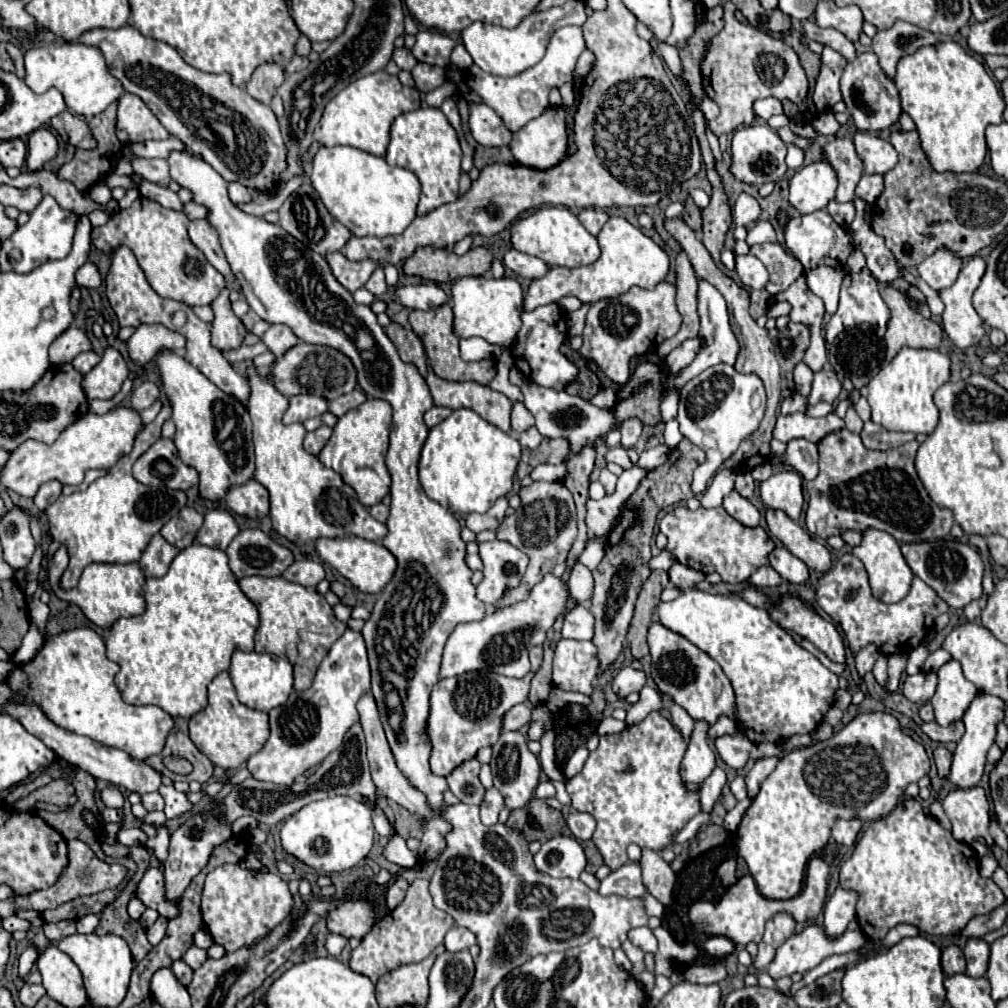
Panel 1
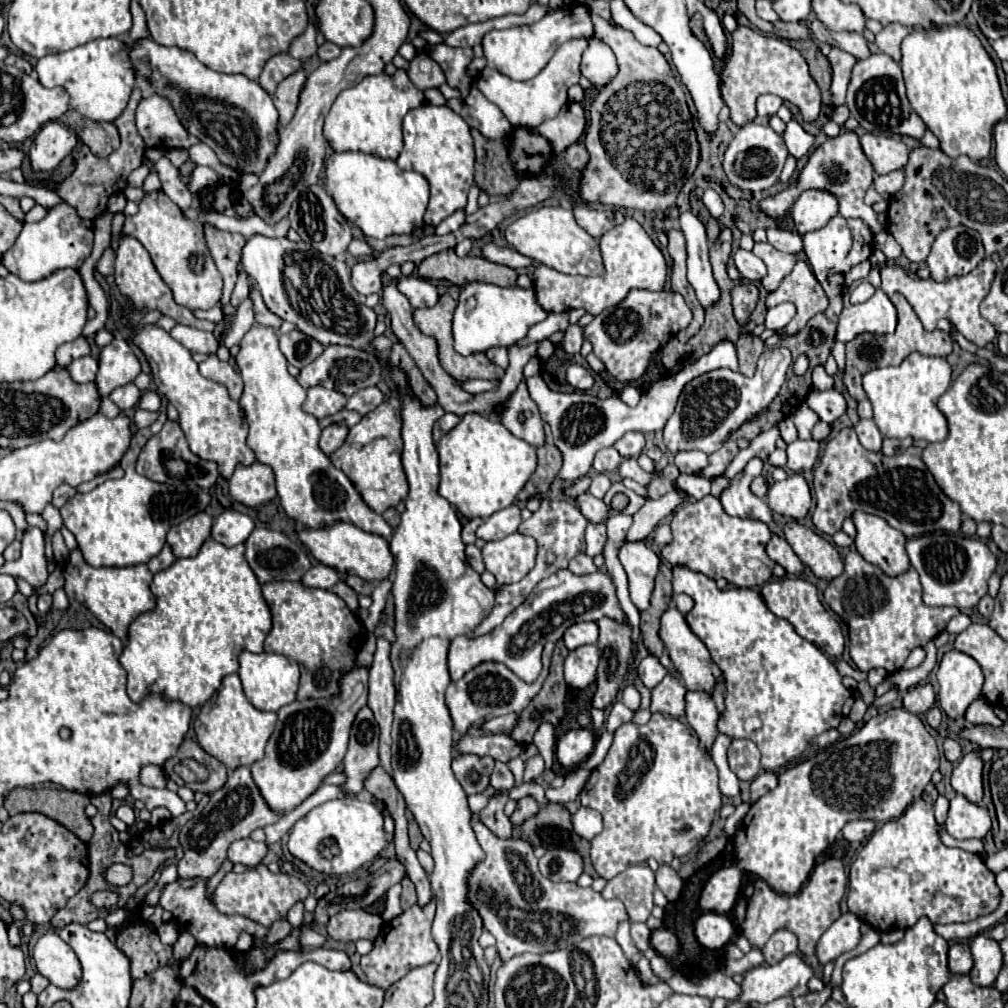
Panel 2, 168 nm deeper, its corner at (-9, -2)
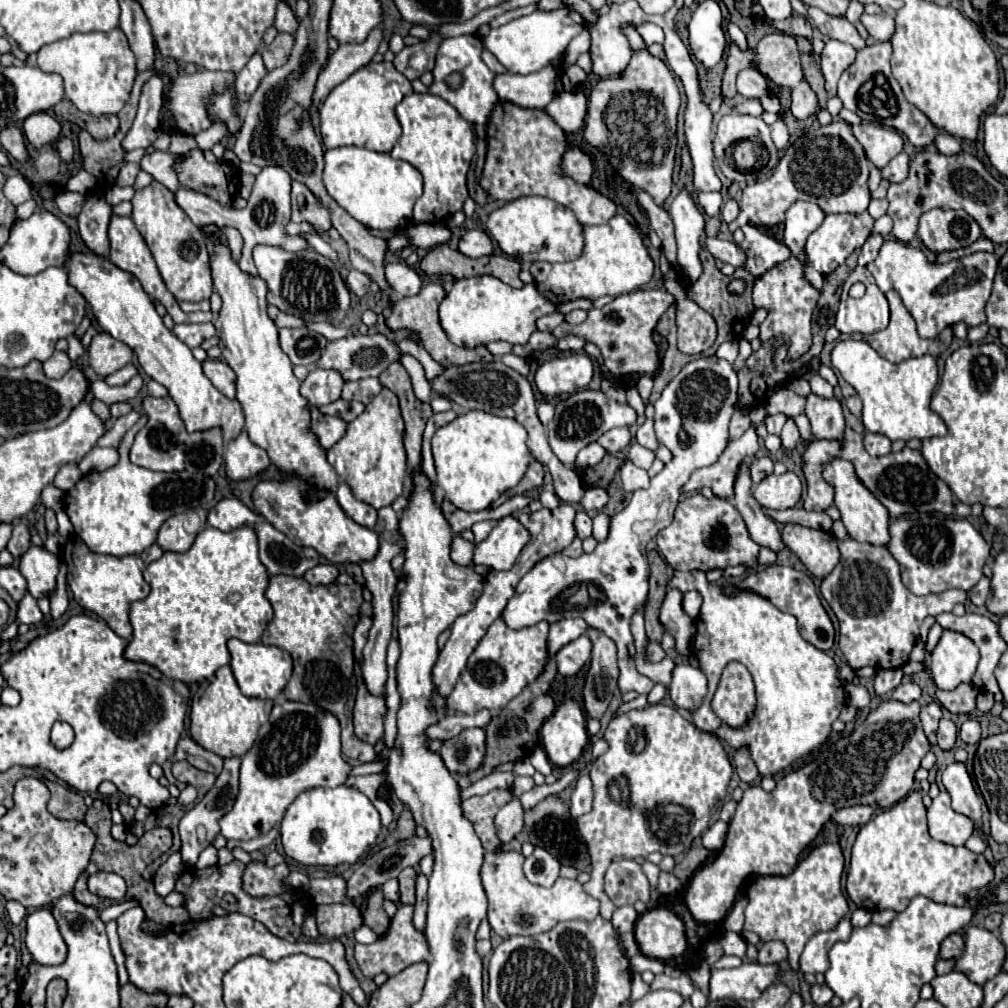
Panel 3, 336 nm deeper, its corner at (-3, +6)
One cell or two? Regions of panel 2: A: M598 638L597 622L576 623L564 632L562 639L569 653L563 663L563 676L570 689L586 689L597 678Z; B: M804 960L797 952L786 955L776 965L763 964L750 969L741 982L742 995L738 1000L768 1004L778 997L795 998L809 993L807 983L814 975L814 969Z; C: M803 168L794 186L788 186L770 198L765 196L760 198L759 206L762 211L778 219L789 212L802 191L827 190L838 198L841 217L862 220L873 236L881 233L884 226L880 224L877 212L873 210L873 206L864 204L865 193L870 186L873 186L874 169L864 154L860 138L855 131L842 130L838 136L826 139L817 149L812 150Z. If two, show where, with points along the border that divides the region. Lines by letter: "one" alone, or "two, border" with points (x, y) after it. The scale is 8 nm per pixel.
A: two, border (596, 644), (582, 644), (569, 651)
B: one
C: one

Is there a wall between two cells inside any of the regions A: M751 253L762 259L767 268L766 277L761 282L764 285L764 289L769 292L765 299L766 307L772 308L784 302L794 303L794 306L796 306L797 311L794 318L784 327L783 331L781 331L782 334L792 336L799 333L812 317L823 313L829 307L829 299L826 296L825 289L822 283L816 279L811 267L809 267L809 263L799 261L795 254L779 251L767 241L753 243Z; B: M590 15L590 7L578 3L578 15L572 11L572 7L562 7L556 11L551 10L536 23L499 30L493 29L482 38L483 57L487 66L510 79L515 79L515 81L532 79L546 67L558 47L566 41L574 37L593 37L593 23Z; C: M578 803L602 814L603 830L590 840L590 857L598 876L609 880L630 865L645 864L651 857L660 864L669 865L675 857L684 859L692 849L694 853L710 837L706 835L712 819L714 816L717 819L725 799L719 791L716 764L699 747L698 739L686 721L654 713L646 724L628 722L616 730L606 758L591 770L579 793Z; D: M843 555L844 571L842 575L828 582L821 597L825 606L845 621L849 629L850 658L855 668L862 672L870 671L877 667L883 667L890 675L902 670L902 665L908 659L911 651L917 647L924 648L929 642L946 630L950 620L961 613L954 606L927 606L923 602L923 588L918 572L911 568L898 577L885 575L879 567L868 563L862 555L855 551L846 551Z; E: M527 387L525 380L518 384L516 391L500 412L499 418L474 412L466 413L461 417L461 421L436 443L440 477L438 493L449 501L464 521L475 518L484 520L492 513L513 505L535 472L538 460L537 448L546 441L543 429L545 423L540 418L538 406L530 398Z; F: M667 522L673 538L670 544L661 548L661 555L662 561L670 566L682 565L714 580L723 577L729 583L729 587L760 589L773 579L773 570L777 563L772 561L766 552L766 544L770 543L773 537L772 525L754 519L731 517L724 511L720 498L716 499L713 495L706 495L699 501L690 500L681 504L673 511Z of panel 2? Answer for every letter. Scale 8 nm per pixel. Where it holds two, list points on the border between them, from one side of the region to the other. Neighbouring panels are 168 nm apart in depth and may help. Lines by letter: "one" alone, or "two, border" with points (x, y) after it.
A: two, border (798, 260), (779, 285), (769, 292)
B: one
C: one
D: one
E: two, border (499, 418), (513, 434), (523, 438), (536, 448)
F: one

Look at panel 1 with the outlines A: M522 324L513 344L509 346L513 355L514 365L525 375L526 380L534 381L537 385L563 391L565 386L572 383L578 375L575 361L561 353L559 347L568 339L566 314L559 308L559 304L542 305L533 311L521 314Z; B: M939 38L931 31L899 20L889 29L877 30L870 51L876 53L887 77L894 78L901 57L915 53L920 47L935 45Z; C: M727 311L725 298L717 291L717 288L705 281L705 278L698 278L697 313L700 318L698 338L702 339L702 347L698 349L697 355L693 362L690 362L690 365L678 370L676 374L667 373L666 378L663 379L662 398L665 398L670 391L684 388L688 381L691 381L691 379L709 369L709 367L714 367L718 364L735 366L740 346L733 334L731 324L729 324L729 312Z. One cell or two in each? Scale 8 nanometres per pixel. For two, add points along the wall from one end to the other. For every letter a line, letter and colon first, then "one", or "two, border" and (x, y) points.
A: one
B: one
C: one

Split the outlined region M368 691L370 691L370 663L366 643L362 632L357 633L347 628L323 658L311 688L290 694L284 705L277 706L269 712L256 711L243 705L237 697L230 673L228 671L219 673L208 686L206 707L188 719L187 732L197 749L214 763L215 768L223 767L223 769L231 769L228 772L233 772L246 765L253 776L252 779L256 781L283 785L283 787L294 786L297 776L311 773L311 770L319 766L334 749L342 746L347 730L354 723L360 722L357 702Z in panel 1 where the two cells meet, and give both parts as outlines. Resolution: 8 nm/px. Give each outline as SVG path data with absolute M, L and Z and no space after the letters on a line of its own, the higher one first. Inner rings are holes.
M347 628L323 658L311 688L290 694L284 705L277 706L268 712L269 738L259 752L251 755L245 764L253 776L252 779L283 785L283 787L294 786L297 776L311 773L311 770L319 766L334 749L342 746L347 730L354 723L360 722L360 715L356 708L357 702L368 691L370 691L370 663L366 643L362 632L357 633Z
M228 671L210 681L206 707L194 713L187 723L187 732L197 749L214 763L215 768L231 769L228 772L244 766L249 757L265 745L270 734L268 712L250 709L239 701Z

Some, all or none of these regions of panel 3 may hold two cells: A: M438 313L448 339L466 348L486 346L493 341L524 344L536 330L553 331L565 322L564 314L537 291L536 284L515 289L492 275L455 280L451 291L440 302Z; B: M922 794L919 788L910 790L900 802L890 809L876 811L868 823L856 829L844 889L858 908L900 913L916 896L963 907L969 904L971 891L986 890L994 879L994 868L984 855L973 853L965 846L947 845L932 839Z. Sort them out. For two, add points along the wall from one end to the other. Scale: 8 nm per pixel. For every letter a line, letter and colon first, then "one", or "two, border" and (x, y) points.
A: two, border (556, 310), (540, 316), (535, 323), (537, 329)
B: one

